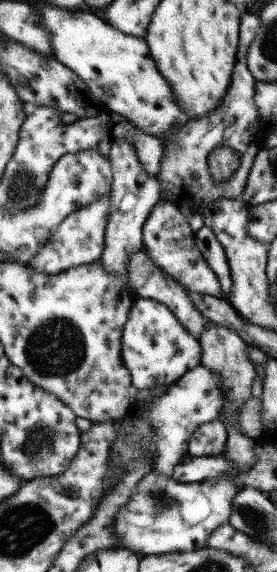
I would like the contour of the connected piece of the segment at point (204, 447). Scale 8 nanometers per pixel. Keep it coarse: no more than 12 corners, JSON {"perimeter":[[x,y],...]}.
{"perimeter":[[213,420],[197,426],[192,456],[218,456],[227,445],[227,426]]}

